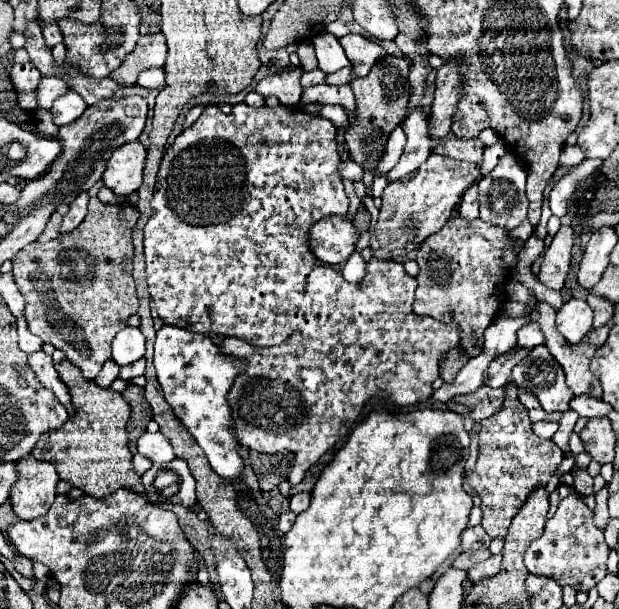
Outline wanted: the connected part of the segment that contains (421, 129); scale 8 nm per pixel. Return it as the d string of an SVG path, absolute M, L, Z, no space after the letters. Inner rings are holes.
M415 107L405 121L401 123L407 135L405 153L401 155L401 161L387 173L389 181L397 181L411 171L419 169L419 165L431 155L431 139L429 139L429 115L423 111L423 107Z

